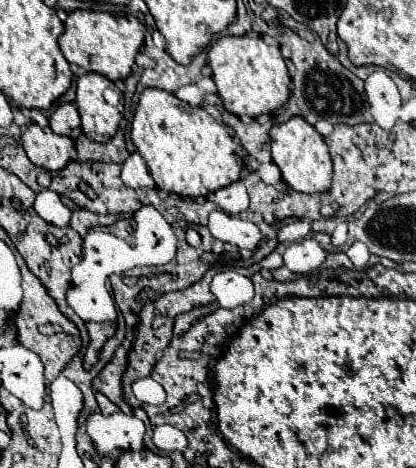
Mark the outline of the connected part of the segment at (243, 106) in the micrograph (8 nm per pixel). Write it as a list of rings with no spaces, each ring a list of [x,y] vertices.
[[[223,36],[209,50],[209,66],[217,84],[217,94],[227,112],[257,118],[271,114],[289,100],[289,72],[279,46],[269,46],[255,36]]]

